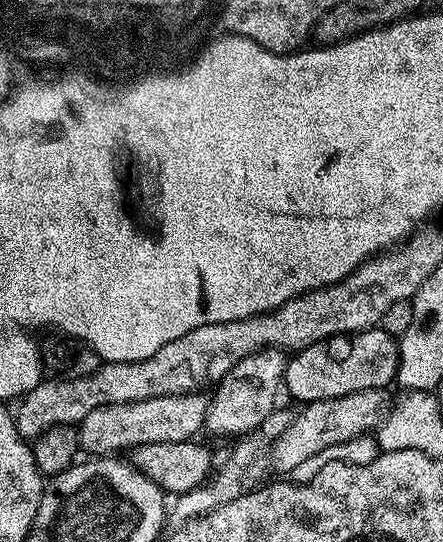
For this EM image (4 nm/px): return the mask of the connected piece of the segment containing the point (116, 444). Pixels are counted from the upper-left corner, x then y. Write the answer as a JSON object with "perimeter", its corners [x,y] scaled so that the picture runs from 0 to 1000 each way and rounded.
{"perimeter":[[[451,723],[386,727],[339,738],[239,745],[212,753],[203,768],[194,768],[176,780],[181,828],[199,841],[253,841],[271,834],[262,830],[287,832],[321,819],[422,815],[440,810],[442,799],[463,792],[460,769],[470,758],[472,736],[458,734],[456,729]]]}

